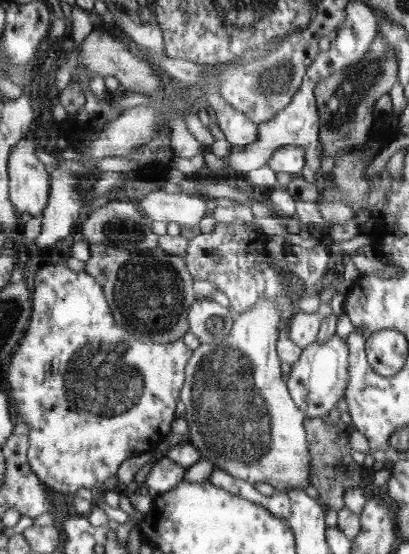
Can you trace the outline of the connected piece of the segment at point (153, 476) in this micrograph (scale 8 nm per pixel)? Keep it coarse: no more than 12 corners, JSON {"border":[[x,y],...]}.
{"border":[[161,455],[146,475],[154,498],[170,492],[188,469]]}

